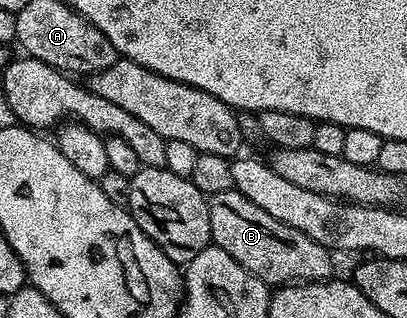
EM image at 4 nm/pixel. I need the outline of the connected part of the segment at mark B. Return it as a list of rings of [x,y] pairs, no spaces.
[[[233,189],[226,193],[214,193],[207,196],[207,200],[212,243],[226,249],[226,253],[230,253],[238,265],[254,273],[254,277],[269,285],[323,283],[333,278],[333,252],[318,245],[318,241],[306,237],[306,233],[298,233],[298,229],[282,225],[282,221],[270,217],[270,213],[258,209],[254,201],[242,197],[240,191]]]

